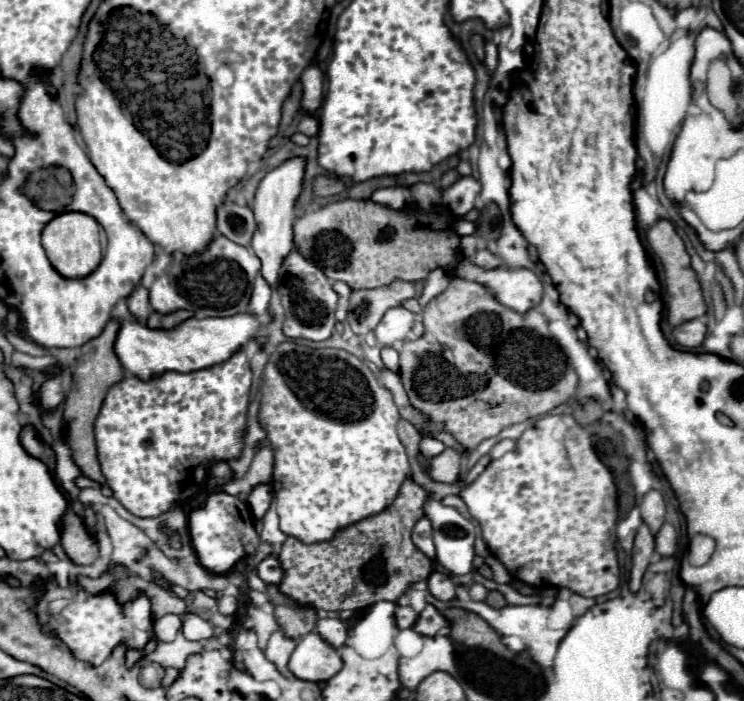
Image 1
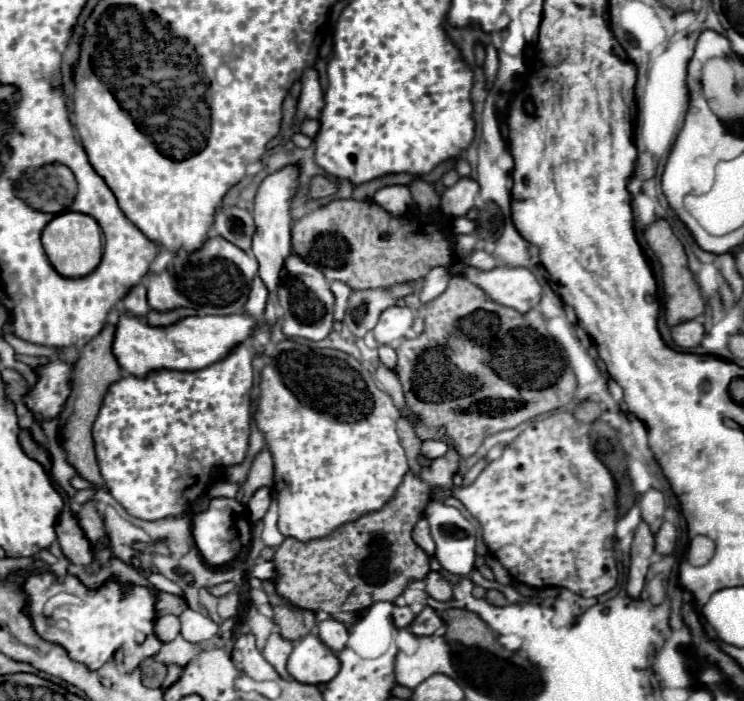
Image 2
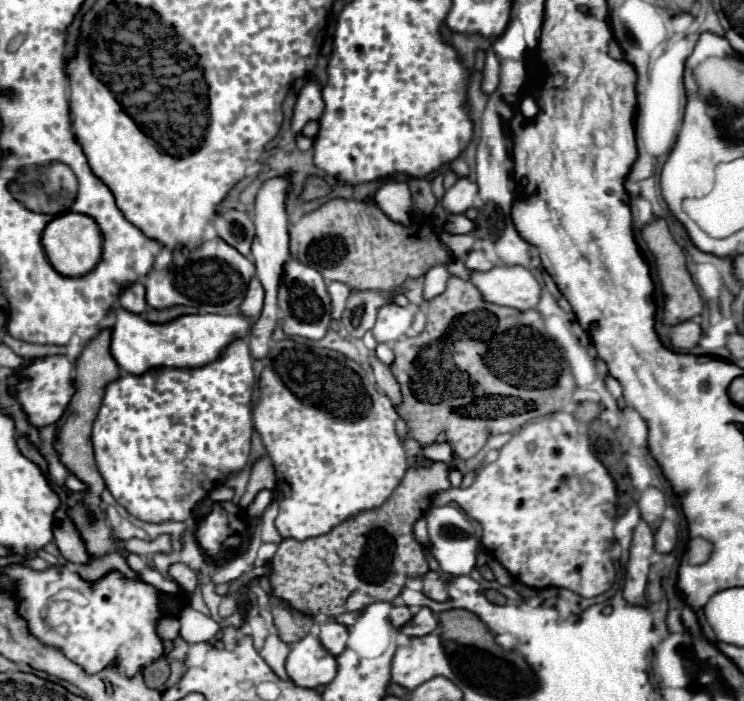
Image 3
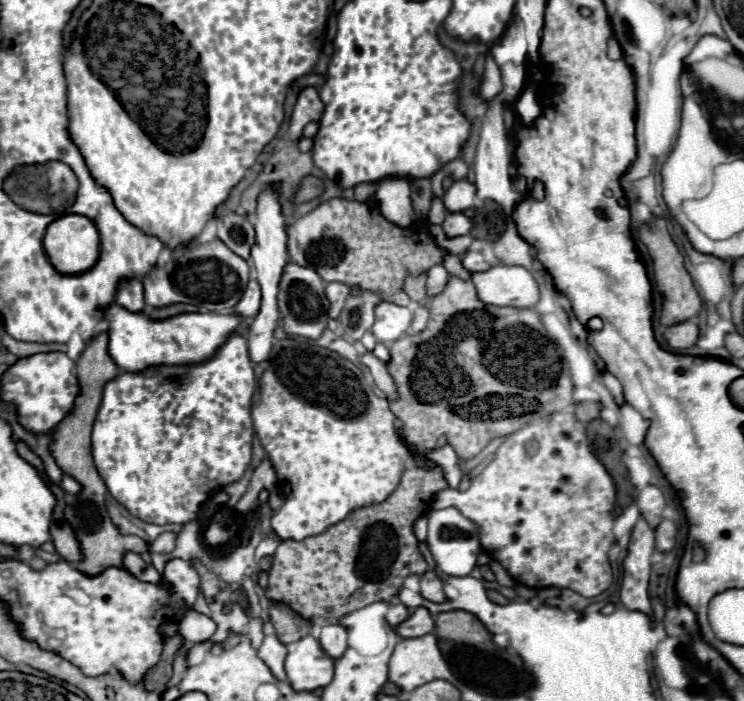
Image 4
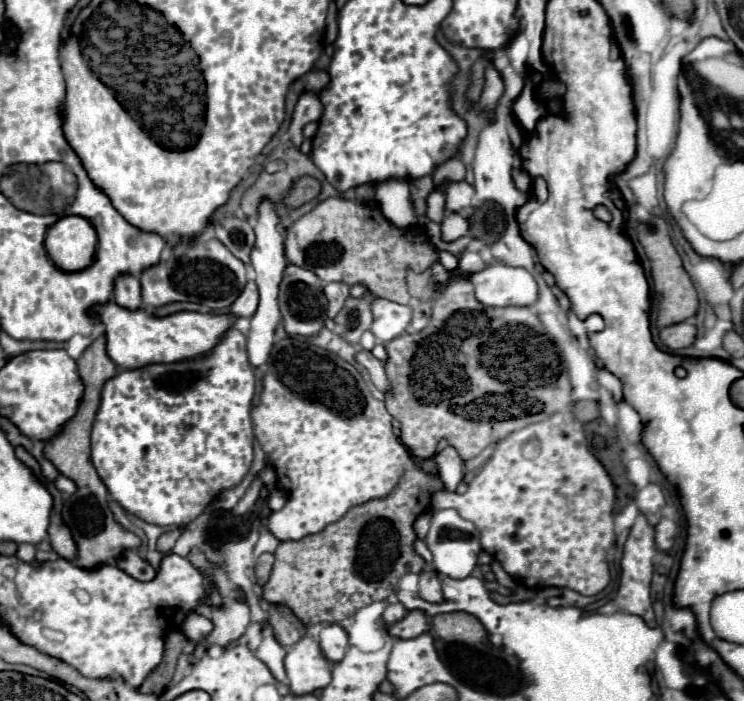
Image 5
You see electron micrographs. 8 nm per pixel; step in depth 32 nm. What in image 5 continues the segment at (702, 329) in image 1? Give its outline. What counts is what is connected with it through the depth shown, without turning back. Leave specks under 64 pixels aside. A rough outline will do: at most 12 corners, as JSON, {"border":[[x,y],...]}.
{"border":[[692,322],[660,330],[662,342],[672,348],[688,348],[696,340]]}

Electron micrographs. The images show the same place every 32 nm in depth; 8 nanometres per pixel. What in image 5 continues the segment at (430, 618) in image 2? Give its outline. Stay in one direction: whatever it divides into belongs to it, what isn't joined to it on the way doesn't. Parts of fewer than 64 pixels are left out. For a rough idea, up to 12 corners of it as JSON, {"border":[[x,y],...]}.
{"border":[[412,610],[390,626],[398,638],[416,638],[432,628],[428,614]]}

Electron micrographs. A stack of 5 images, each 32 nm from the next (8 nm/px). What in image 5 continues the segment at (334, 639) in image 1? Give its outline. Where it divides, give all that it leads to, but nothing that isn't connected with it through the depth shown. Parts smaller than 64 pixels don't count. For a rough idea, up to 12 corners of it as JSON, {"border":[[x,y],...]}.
{"border":[[340,624],[322,628],[320,648],[332,662],[342,660],[348,634]]}

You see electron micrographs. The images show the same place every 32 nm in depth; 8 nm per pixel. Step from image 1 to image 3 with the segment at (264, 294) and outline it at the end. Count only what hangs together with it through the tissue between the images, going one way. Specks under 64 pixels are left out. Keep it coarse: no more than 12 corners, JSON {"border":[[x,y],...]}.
{"border":[[252,278],[242,314],[256,320],[264,306],[264,288]]}

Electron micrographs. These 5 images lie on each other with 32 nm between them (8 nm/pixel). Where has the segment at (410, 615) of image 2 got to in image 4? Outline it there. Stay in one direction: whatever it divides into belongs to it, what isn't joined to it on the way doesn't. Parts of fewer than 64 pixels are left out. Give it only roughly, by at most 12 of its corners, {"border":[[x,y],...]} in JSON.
{"border":[[404,604],[390,606],[386,620],[390,626],[402,624],[408,616]]}

